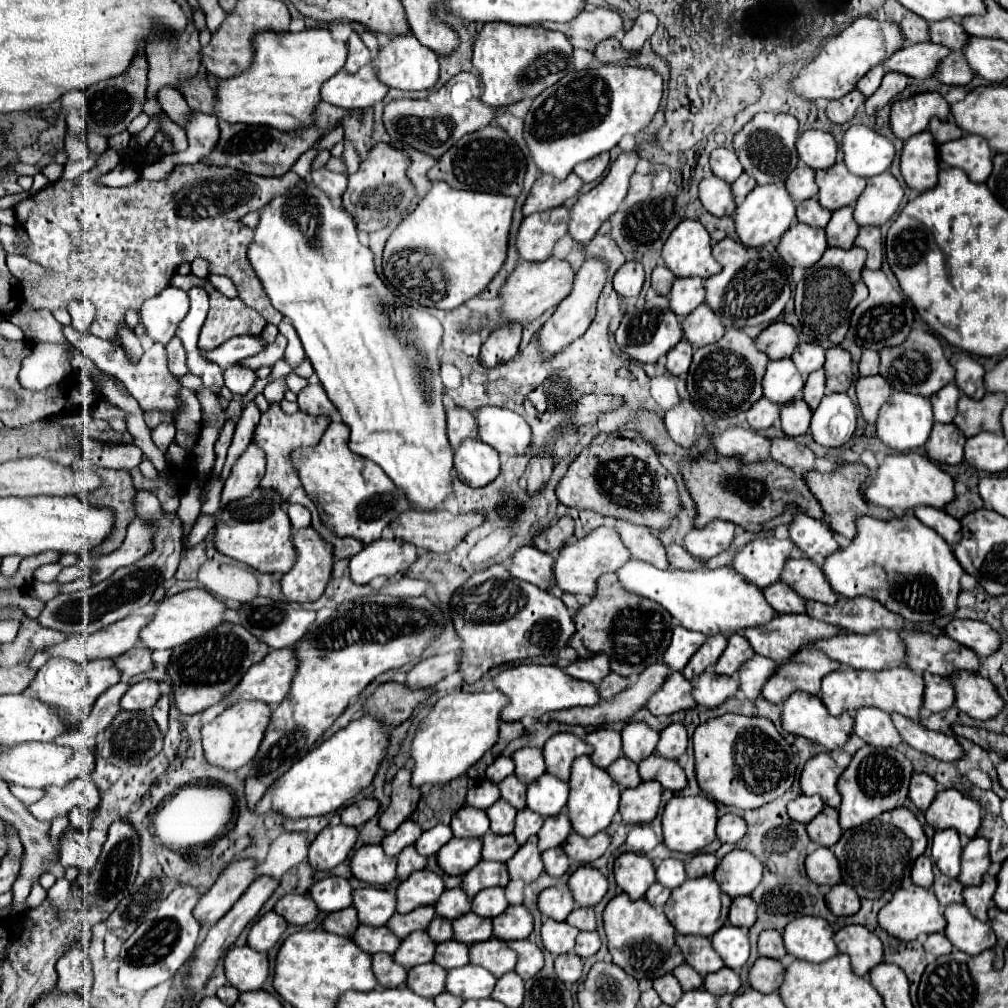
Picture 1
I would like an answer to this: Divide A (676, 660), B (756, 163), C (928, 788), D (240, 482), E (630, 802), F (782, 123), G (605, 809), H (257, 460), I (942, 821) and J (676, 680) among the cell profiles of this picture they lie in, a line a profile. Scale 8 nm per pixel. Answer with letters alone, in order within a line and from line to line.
A
B F
C
D H
E
G
I
J

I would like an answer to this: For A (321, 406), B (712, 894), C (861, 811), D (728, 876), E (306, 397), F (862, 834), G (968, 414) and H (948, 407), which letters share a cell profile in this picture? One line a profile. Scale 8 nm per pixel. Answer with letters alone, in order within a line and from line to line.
A E
B
C
D
F
G
H

